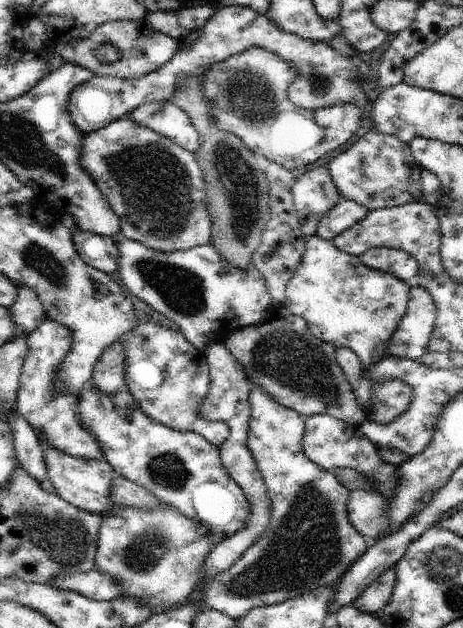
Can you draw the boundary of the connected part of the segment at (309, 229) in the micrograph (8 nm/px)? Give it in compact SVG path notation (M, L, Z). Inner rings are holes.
M327 166L298 177L291 193L302 234L306 237L314 236L322 217L344 200Z

